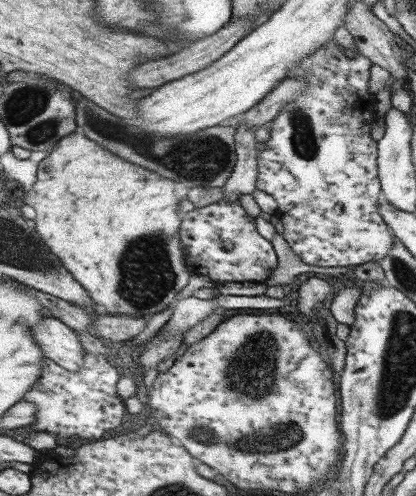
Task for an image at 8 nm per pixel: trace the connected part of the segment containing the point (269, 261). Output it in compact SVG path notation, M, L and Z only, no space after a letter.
M218 201L184 214L182 239L192 273L207 275L217 283L263 284L276 269L275 248L256 231L256 218L250 217L239 202Z

